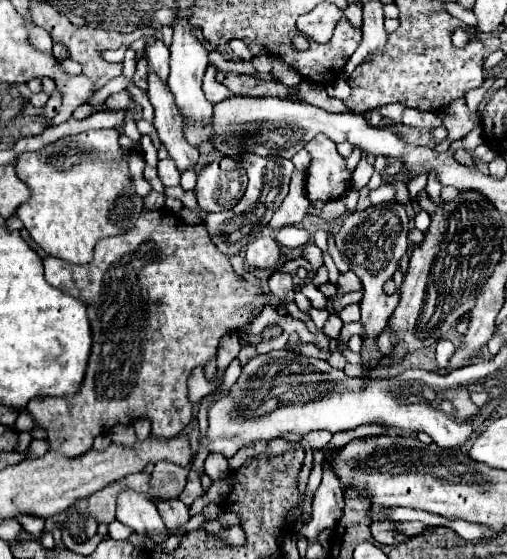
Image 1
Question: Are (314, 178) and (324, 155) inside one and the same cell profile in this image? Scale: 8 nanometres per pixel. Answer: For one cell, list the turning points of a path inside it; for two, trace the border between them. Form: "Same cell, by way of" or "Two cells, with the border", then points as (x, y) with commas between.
Same cell, by way of (325, 168)

